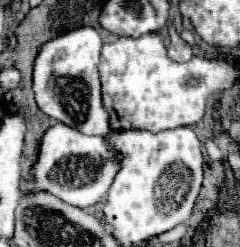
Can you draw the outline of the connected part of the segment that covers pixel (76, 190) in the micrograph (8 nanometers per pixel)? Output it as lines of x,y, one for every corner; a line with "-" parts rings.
56,123
50,127
38,149
38,157
30,167
30,179
24,181
24,193
48,191
58,199
66,201
74,207
90,207
96,205
110,189
114,175
118,173
118,163
112,157
112,151
104,143
104,137
88,137
80,131

